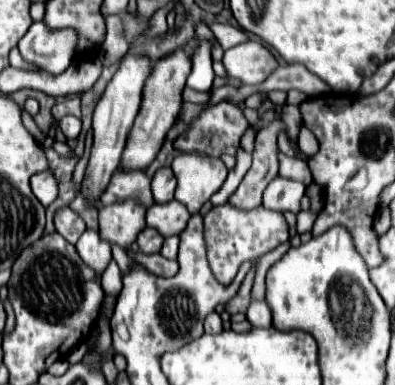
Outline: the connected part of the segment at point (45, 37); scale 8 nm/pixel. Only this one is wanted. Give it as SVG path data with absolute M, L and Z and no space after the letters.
M34 23L18 43L20 55L26 63L38 67L44 73L64 73L76 53L74 31L48 31L46 25Z

